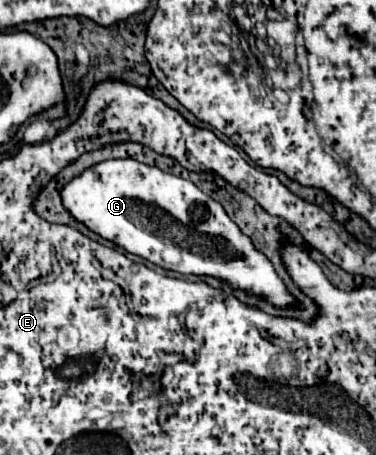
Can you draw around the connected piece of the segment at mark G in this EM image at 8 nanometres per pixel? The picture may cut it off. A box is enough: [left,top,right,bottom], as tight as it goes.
[61,159,299,307]

